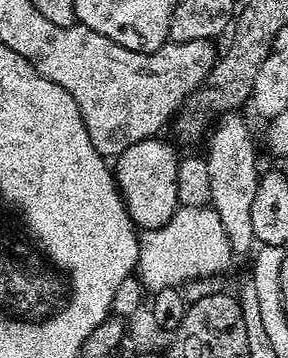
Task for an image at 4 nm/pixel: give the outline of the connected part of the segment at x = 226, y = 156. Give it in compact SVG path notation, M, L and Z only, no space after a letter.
M242 112L224 113L214 122L207 141L205 160L209 169L210 207L221 219L232 254L250 254L257 242L253 235L253 195L259 186L261 168L255 162L255 141L243 122Z

